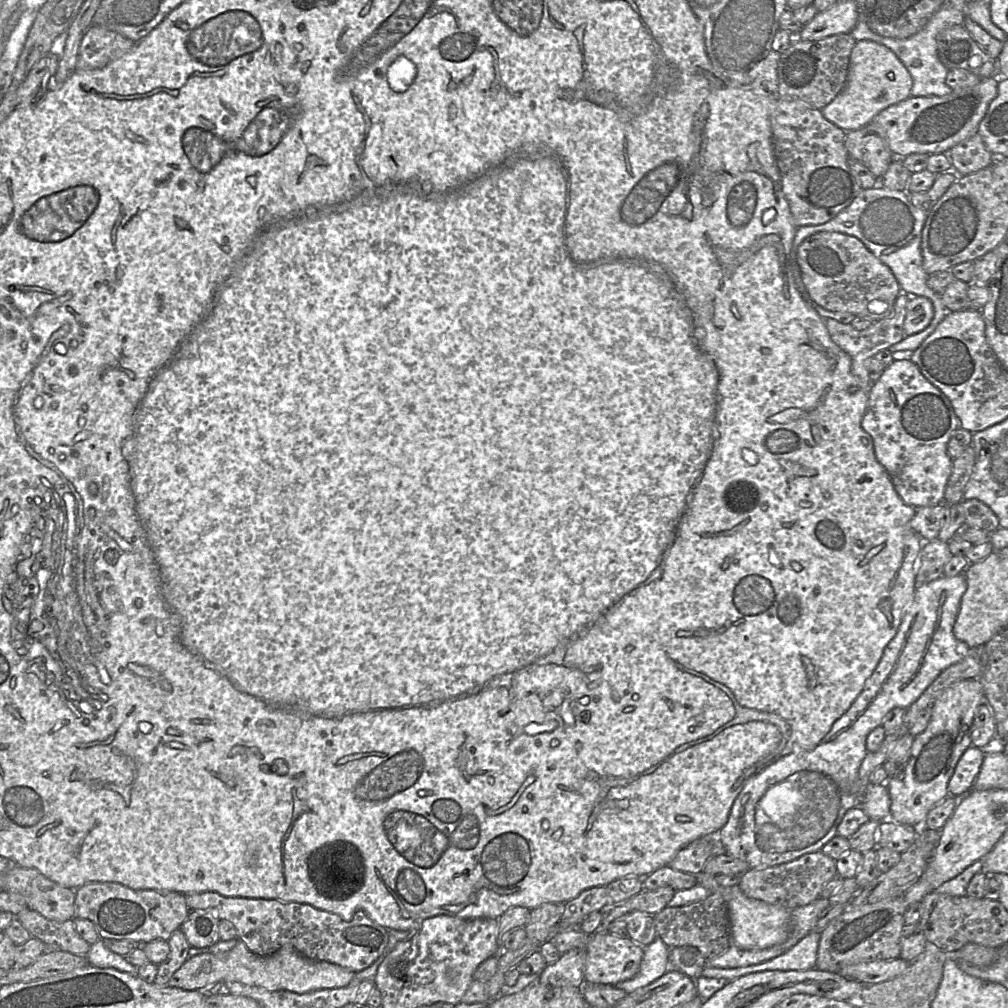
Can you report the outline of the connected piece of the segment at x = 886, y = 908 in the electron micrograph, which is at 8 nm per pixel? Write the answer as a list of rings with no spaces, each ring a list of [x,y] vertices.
[[[900,896],[863,904],[836,917],[821,932],[816,969],[837,974],[844,966],[899,958],[907,908]]]

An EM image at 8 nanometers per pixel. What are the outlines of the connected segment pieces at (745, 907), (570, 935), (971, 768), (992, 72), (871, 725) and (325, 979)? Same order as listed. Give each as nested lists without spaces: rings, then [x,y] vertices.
[[[701,871],[696,875],[698,884],[710,893],[718,893],[725,900],[731,923],[731,938],[734,946],[742,950],[766,949],[786,941],[790,927],[791,912],[784,906],[768,904],[747,897],[739,885],[723,887],[715,877]]]
[[[578,928],[563,929],[556,932],[550,941],[561,955],[574,948],[584,947],[586,949],[584,981],[587,984],[615,986],[619,982],[633,978],[639,972],[644,953],[644,947],[632,941],[629,937],[620,938],[601,930],[592,935],[587,935]]]
[[[971,745],[958,761],[948,783],[949,795],[961,799],[968,793],[980,773],[985,750]]]
[[[952,25],[936,37],[940,62],[949,70],[967,70],[985,80],[1002,75],[998,60],[987,55],[963,25]]]
[[[964,573],[941,577],[917,585],[898,630],[885,647],[872,675],[866,680],[862,692],[850,708],[837,719],[828,734],[812,750],[795,752],[778,758],[745,782],[735,799],[728,820],[718,832],[726,854],[748,863],[750,869],[762,870],[793,861],[804,854],[820,851],[837,835],[837,827],[845,813],[853,807],[862,807],[869,819],[890,819],[890,796],[886,784],[869,784],[859,805],[855,795],[859,790],[859,768],[867,754],[866,739],[869,733],[882,724],[885,715],[894,708],[909,708],[949,666],[961,661],[969,646],[953,634],[953,626],[966,591]]]
[[[239,940],[235,947],[222,955],[203,953],[188,958],[172,975],[167,983],[170,987],[186,991],[206,991],[217,982],[235,981],[249,986],[263,987],[269,991],[288,990],[298,994],[321,989],[341,988],[347,986],[355,973],[336,964],[311,960],[299,954],[291,945],[284,945],[270,956],[252,953]]]

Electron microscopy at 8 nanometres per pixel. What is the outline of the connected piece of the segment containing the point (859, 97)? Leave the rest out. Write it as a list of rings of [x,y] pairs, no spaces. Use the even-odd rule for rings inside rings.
[[[860,40],[850,55],[848,76],[845,87],[827,106],[821,109],[823,116],[845,132],[860,129],[872,121],[882,110],[911,96],[913,80],[904,64],[886,46],[874,41]]]

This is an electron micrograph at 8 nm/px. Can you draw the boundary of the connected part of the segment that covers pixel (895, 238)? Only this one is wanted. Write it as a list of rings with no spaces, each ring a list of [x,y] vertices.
[[[882,185],[862,189],[853,201],[834,218],[819,225],[804,225],[797,227],[793,240],[792,252],[796,253],[799,245],[809,236],[818,232],[839,232],[859,239],[867,249],[888,266],[894,274],[902,293],[908,296],[924,296],[931,300],[934,306],[934,316],[931,323],[922,331],[906,336],[902,341],[892,345],[892,352],[916,350],[922,342],[936,329],[944,317],[951,312],[942,302],[941,294],[934,292],[927,285],[930,276],[923,268],[921,252],[922,230],[928,216],[928,211],[915,207],[910,200],[910,193],[891,190]]]

